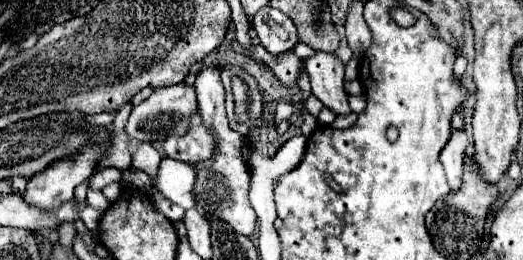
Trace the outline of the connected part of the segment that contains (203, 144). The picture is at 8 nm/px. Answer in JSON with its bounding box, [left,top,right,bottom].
[163,109,215,163]

